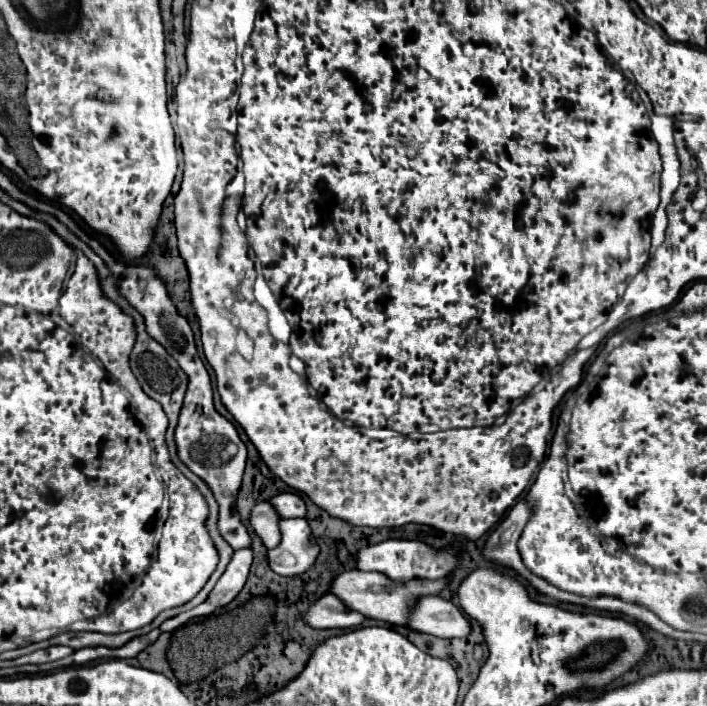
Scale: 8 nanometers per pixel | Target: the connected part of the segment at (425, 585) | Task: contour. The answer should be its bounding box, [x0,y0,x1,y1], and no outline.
[329,570,447,624]

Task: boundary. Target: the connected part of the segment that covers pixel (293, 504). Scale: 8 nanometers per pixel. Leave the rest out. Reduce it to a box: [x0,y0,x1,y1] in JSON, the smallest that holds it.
[267,494,305,518]

